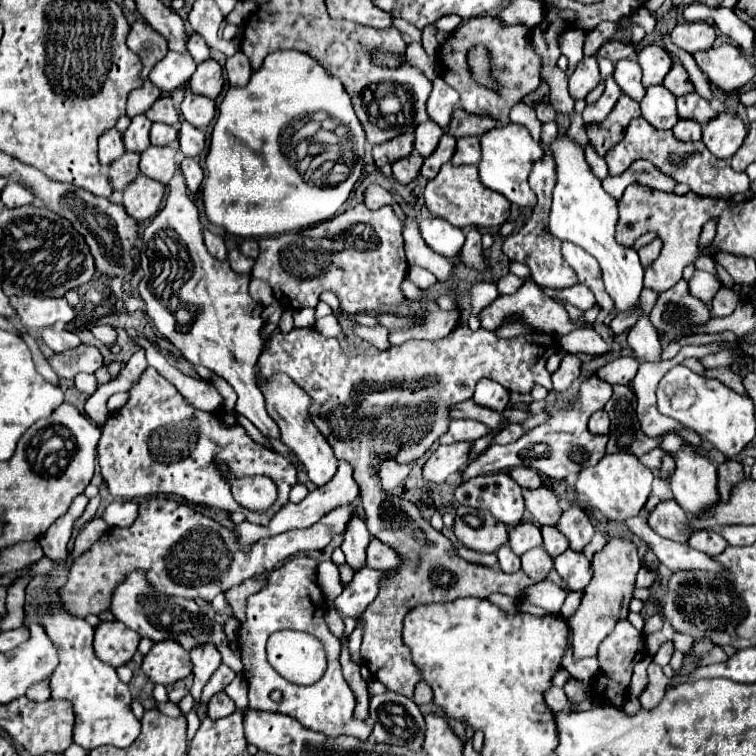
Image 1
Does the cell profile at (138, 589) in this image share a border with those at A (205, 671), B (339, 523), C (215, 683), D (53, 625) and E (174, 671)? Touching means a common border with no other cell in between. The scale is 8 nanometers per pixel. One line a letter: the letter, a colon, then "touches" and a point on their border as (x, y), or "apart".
A: touches (215, 647)
B: touches (149, 585)
C: touches (229, 667)
D: apart
E: touches (174, 641)

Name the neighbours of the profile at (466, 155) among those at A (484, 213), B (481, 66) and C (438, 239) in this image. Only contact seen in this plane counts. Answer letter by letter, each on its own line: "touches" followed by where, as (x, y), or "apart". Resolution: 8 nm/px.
A: touches (463, 164)
B: apart
C: apart

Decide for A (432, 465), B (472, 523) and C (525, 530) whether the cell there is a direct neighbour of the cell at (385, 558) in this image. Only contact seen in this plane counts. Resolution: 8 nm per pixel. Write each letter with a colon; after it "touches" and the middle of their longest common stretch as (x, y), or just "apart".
A: apart
B: apart
C: apart

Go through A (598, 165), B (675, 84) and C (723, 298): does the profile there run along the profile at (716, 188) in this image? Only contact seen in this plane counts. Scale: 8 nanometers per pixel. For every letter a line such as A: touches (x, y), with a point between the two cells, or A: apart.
A: touches (607, 165)
B: apart
C: apart

